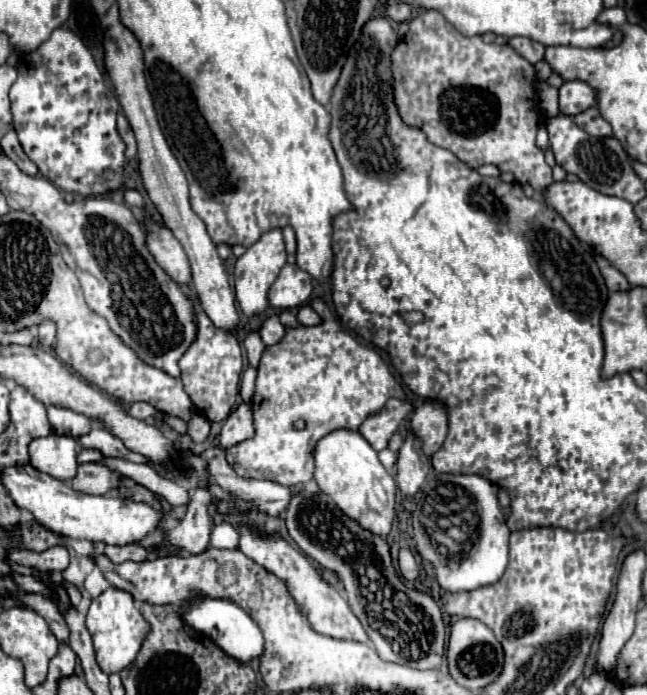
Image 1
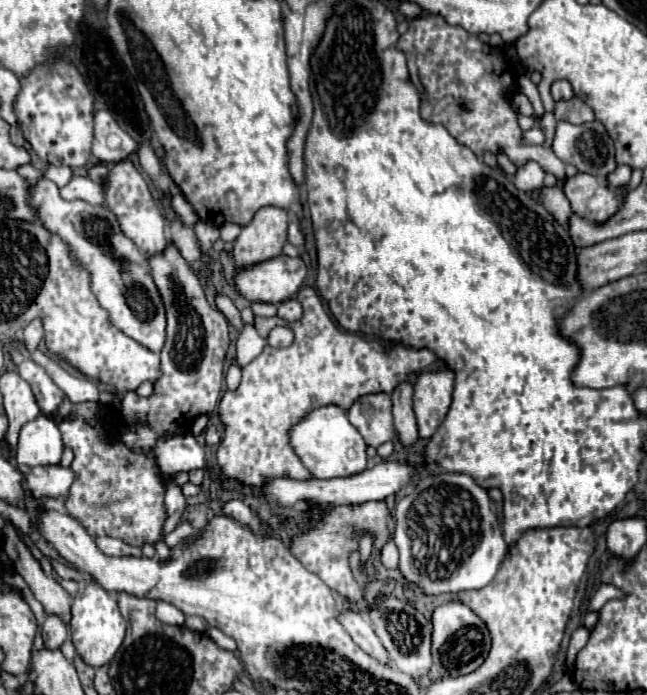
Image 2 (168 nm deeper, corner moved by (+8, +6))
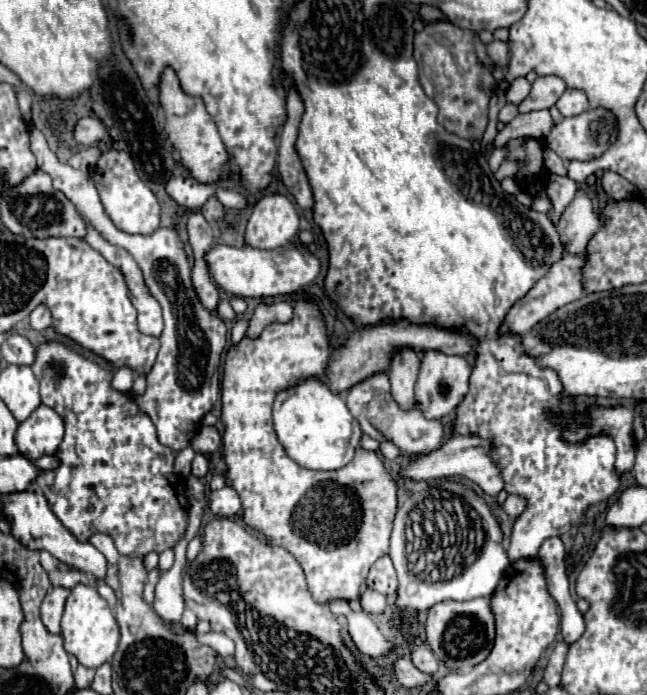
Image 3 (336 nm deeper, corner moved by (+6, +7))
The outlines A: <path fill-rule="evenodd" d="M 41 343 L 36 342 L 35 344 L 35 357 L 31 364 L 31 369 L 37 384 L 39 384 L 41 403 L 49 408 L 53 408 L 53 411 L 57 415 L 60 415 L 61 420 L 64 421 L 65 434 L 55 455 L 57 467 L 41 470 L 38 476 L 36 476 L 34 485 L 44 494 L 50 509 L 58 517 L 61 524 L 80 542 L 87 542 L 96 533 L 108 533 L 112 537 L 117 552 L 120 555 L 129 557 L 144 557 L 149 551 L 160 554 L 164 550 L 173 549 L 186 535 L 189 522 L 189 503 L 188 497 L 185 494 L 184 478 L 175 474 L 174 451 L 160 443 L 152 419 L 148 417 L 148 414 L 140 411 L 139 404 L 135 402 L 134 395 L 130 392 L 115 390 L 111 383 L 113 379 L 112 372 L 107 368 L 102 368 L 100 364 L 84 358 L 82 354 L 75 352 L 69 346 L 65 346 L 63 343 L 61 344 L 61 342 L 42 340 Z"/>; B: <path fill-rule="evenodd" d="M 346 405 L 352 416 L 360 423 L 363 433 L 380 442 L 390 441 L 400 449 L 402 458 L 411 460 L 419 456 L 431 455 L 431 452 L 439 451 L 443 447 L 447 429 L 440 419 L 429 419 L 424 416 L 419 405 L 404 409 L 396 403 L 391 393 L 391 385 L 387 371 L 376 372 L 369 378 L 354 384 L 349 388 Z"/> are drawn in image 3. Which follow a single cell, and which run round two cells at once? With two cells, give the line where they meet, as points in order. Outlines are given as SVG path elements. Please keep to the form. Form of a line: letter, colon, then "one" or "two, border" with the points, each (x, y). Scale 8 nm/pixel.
A: one
B: one

